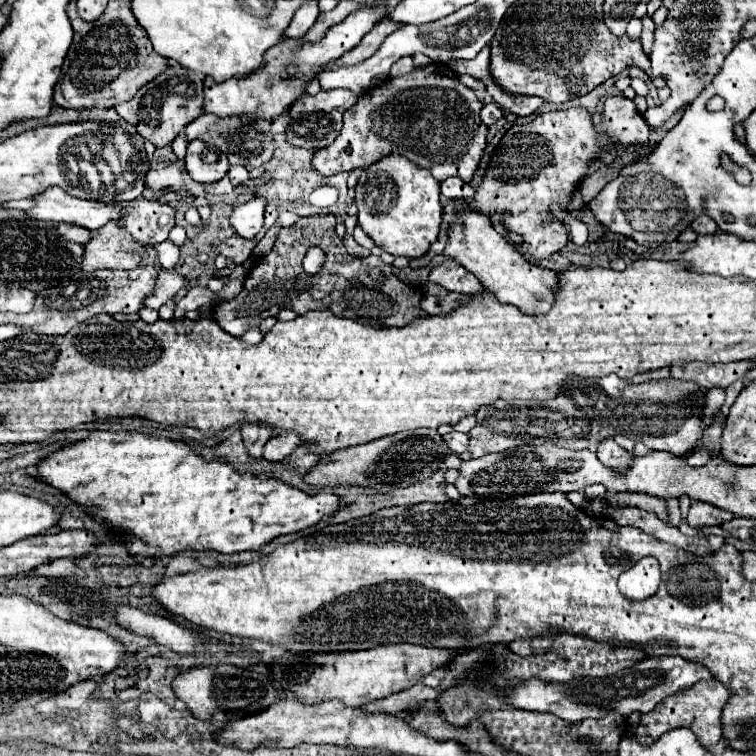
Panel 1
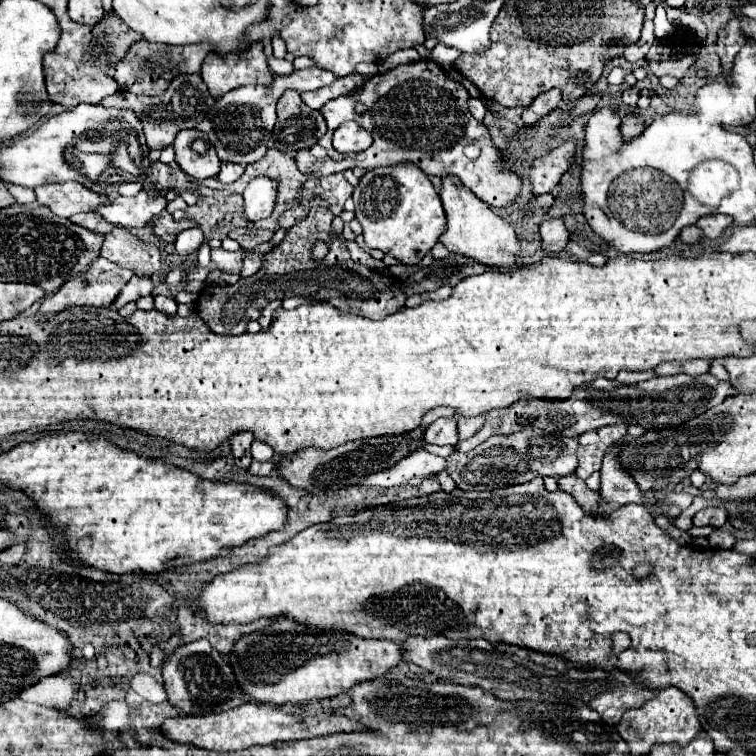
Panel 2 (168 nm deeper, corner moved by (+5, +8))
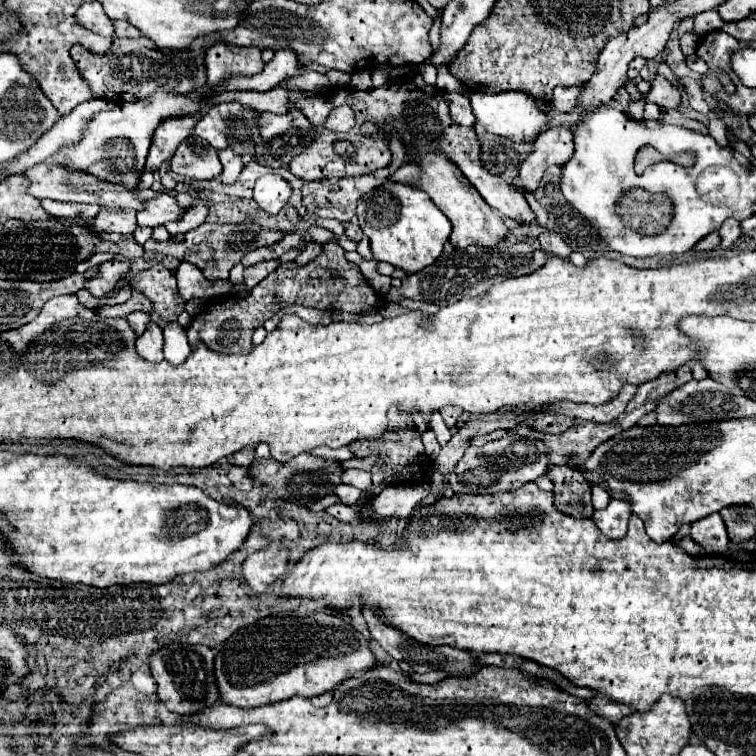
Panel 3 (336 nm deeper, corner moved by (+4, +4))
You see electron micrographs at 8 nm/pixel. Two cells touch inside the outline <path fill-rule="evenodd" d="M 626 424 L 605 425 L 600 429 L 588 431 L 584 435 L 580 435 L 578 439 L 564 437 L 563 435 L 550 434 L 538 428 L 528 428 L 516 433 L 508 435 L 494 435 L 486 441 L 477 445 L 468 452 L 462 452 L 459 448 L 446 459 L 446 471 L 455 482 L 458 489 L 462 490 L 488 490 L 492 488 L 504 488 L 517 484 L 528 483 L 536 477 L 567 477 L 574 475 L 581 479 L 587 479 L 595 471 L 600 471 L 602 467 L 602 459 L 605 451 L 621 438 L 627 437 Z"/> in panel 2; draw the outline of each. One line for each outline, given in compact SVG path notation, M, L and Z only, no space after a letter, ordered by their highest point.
M626 424L605 425L600 429L588 431L578 437L580 445L580 459L575 476L587 479L595 471L600 471L605 451L621 438L627 437Z
M528 428L508 435L494 435L468 452L459 448L446 459L446 471L462 490L488 490L528 483L536 477L574 475L580 459L578 439Z

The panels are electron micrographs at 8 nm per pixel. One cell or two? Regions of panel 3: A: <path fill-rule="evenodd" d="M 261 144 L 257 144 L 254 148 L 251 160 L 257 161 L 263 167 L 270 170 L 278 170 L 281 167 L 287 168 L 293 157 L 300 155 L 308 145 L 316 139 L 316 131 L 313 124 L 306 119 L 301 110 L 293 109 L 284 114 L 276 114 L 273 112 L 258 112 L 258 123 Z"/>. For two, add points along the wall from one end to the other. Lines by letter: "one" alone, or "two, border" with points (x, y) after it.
A: one

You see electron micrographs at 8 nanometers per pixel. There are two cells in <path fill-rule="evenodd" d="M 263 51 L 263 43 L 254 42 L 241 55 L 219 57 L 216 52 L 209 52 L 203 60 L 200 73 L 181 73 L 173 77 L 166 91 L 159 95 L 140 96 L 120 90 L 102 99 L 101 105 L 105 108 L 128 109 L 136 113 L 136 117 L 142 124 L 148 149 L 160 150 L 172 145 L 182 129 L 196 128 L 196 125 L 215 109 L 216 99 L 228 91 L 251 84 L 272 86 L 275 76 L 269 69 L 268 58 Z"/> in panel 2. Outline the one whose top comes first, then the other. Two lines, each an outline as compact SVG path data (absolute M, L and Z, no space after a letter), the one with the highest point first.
M254 42L241 55L219 57L216 52L206 55L200 74L215 100L244 85L273 85L275 76L263 51L263 43Z
M181 73L169 81L166 91L159 95L134 95L119 91L101 101L103 107L128 109L136 113L145 133L146 145L149 150L163 149L172 145L175 137L182 129L194 129L198 123L206 119L209 112L215 109L216 100L205 85L200 73Z

